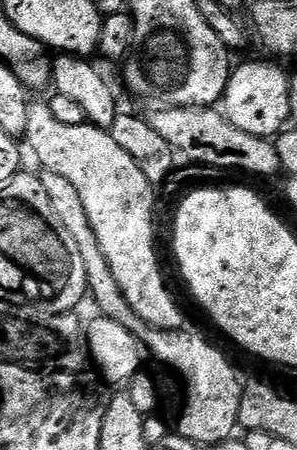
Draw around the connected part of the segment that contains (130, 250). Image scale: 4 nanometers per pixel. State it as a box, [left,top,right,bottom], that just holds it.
[25,102,184,331]

